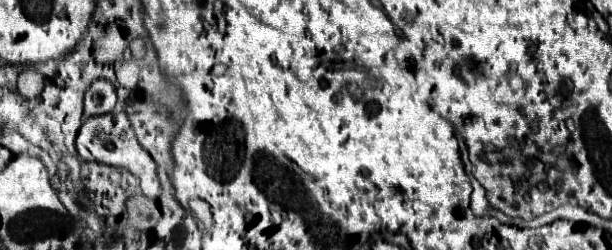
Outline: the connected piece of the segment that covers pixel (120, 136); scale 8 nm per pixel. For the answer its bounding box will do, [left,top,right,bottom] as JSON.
[76,112,160,198]

